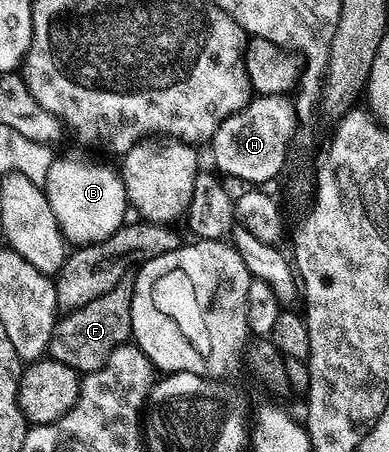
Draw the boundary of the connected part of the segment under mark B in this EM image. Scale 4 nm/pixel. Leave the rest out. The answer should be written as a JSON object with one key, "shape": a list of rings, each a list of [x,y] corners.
{"shape":[[[77,150],[55,156],[42,188],[62,236],[69,244],[79,247],[99,242],[117,232],[125,222],[129,203],[121,174],[92,159],[89,152]]]}

